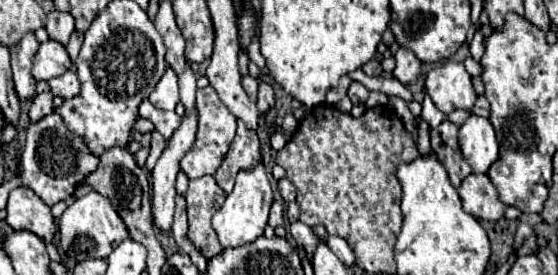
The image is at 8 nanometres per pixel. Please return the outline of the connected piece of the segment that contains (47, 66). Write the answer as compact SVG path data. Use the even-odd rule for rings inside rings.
M49 39L39 45L39 51L33 61L33 77L37 81L49 81L53 77L63 75L67 69L71 69L71 59L61 43Z

